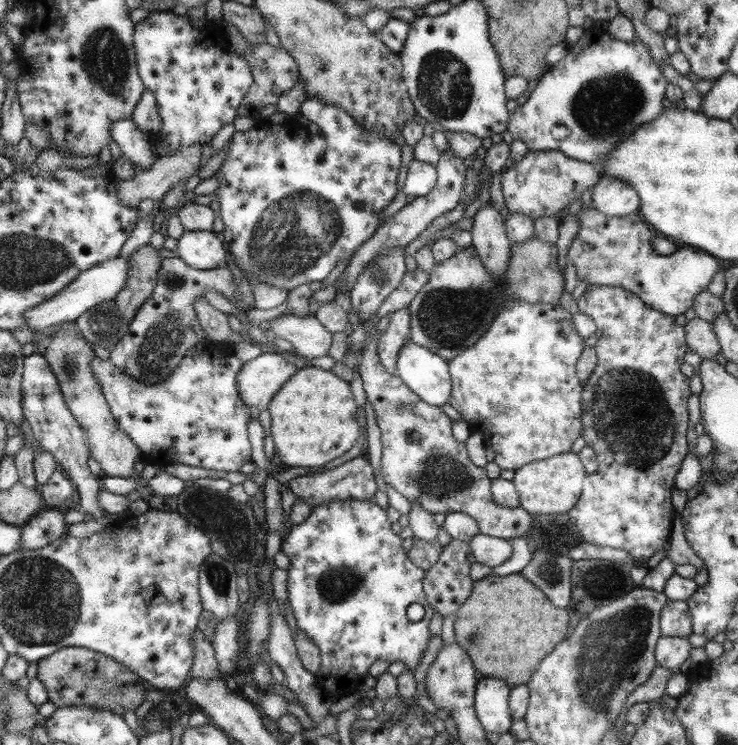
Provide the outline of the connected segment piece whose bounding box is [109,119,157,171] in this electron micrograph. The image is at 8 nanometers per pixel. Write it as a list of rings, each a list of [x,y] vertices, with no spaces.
[[[130,119],[115,122],[109,132],[112,140],[119,146],[122,155],[129,160],[134,168],[145,171],[157,159],[152,150],[151,142],[145,133],[141,133]]]

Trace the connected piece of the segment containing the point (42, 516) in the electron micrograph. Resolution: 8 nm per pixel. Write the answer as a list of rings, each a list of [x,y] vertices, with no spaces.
[[[43,508],[20,527],[19,549],[35,550],[67,534],[68,526],[63,521],[64,509]]]

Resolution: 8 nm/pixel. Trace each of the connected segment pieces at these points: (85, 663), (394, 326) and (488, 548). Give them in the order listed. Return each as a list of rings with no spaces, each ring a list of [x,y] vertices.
[[[67,646],[38,660],[36,677],[45,687],[48,701],[56,708],[86,706],[96,710],[108,710],[122,717],[123,712],[134,711],[145,696],[145,679],[135,678],[133,671],[108,655],[77,646]]]
[[[406,308],[391,313],[383,333],[378,335],[378,359],[385,372],[396,375],[396,358],[409,332],[409,315]]]
[[[483,534],[473,537],[469,541],[469,547],[471,547],[470,553],[473,554],[474,559],[489,568],[501,564],[512,553],[509,540],[492,538]]]

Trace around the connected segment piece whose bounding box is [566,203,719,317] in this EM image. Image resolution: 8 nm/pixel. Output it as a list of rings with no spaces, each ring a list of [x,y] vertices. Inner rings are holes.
[[[592,203],[589,207],[577,205],[572,212],[575,212],[579,228],[566,258],[571,260],[577,280],[585,281],[587,287],[601,285],[627,289],[645,306],[675,317],[690,308],[696,294],[704,292],[717,275],[716,258],[697,249],[679,249],[665,258],[654,253],[648,243],[651,230],[637,214],[607,218],[595,210]]]

